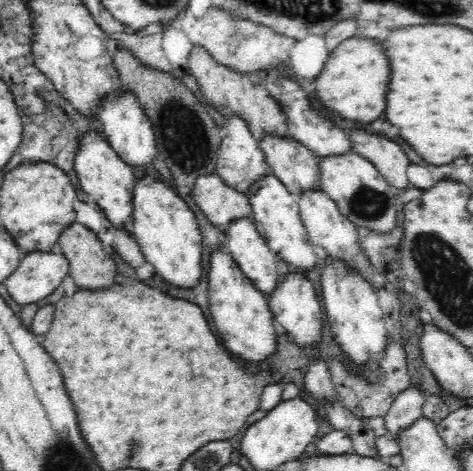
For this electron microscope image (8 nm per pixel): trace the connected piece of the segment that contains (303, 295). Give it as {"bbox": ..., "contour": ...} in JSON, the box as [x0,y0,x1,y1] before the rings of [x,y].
{"bbox":[269,271,326,344],"contour":[[[292,271],[280,277],[276,289],[271,293],[269,306],[274,317],[283,325],[283,327],[294,336],[300,344],[312,344],[320,339],[320,333],[326,315],[323,310],[323,302],[318,299],[318,289],[314,281],[302,273],[302,271]]]}

